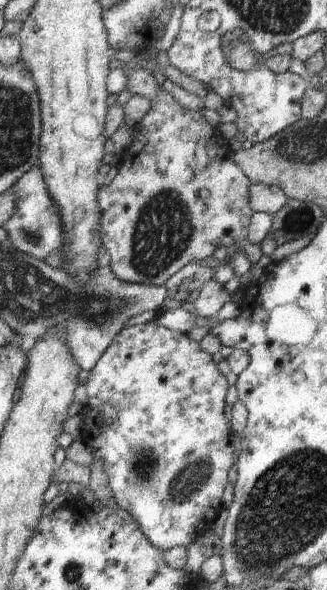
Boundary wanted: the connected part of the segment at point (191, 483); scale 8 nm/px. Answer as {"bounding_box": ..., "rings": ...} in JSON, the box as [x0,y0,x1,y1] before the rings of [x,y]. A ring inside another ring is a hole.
{"bounding_box":[80,320,237,552],"rings":[[[155,320],[149,321],[142,325],[135,326],[125,326],[116,336],[114,336],[112,344],[106,349],[106,352],[102,354],[102,356],[98,359],[98,362],[94,365],[94,368],[91,370],[92,375],[90,376],[86,385],[86,390],[88,397],[84,402],[84,406],[81,410],[80,416],[84,422],[83,425],[83,438],[86,438],[86,444],[93,450],[94,461],[100,461],[105,468],[105,473],[107,474],[109,485],[112,491],[112,497],[115,498],[115,502],[118,504],[120,508],[123,508],[138,524],[141,526],[140,530],[146,535],[146,538],[156,547],[159,548],[162,552],[167,550],[172,550],[176,547],[184,547],[188,550],[189,546],[196,542],[198,538],[201,538],[208,531],[212,532],[214,528],[214,522],[216,518],[219,516],[219,512],[222,510],[220,498],[222,498],[222,493],[224,492],[224,488],[226,483],[228,482],[228,470],[234,462],[236,462],[237,456],[234,454],[234,430],[231,428],[229,424],[229,410],[228,405],[226,404],[226,393],[228,388],[228,381],[226,377],[222,375],[220,369],[218,369],[217,364],[212,361],[212,355],[208,353],[208,351],[204,351],[200,349],[200,345],[198,341],[194,341],[186,335],[186,333],[181,333],[178,331],[173,331],[167,328],[164,328],[162,325],[159,325]]]}

